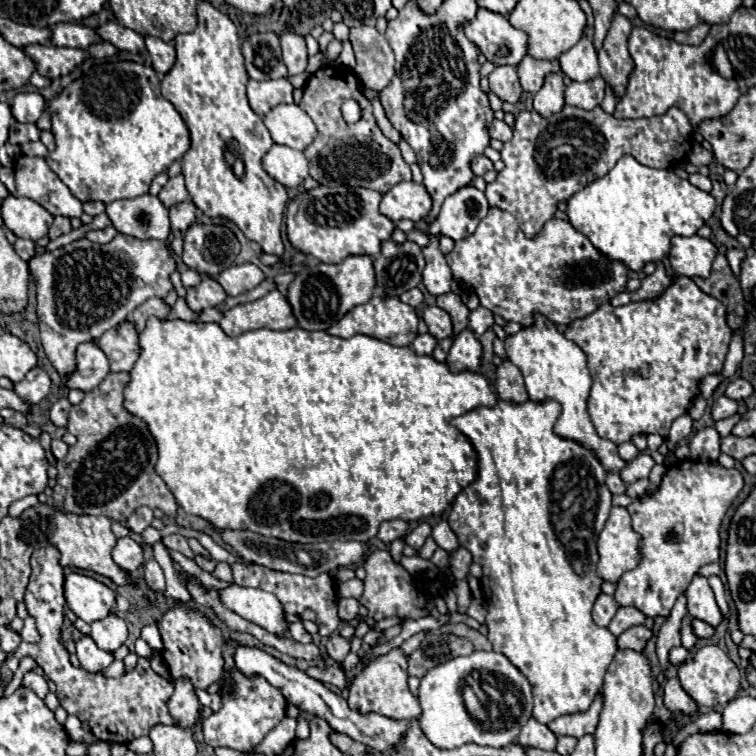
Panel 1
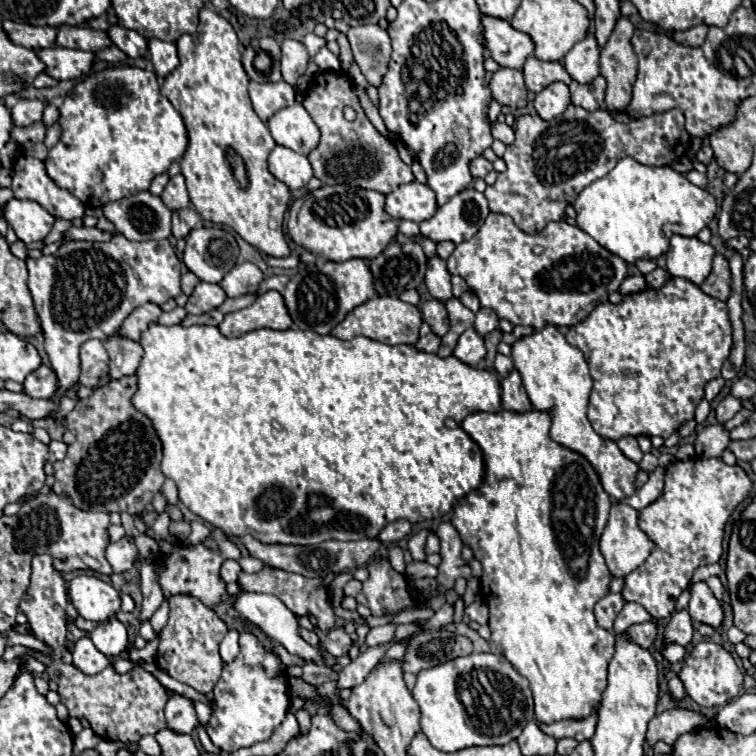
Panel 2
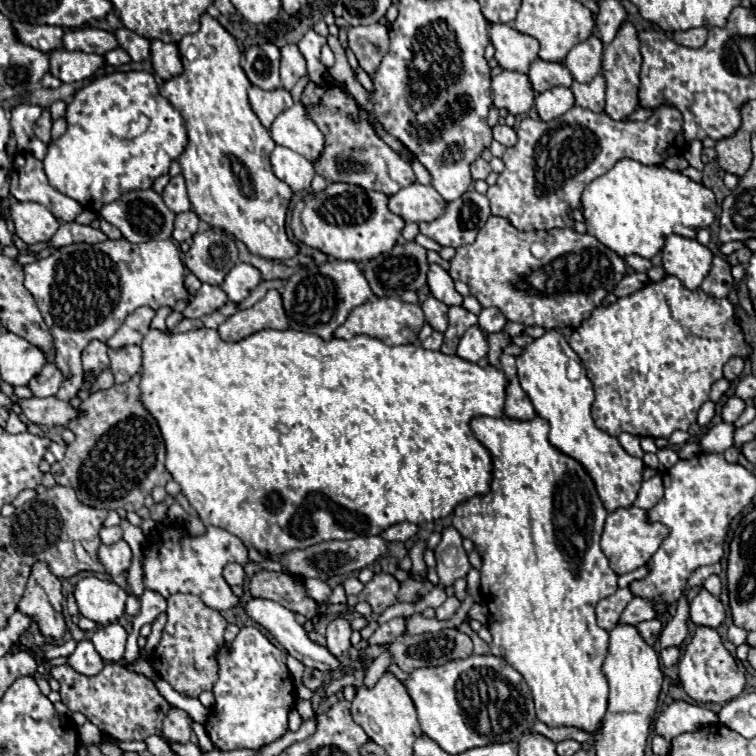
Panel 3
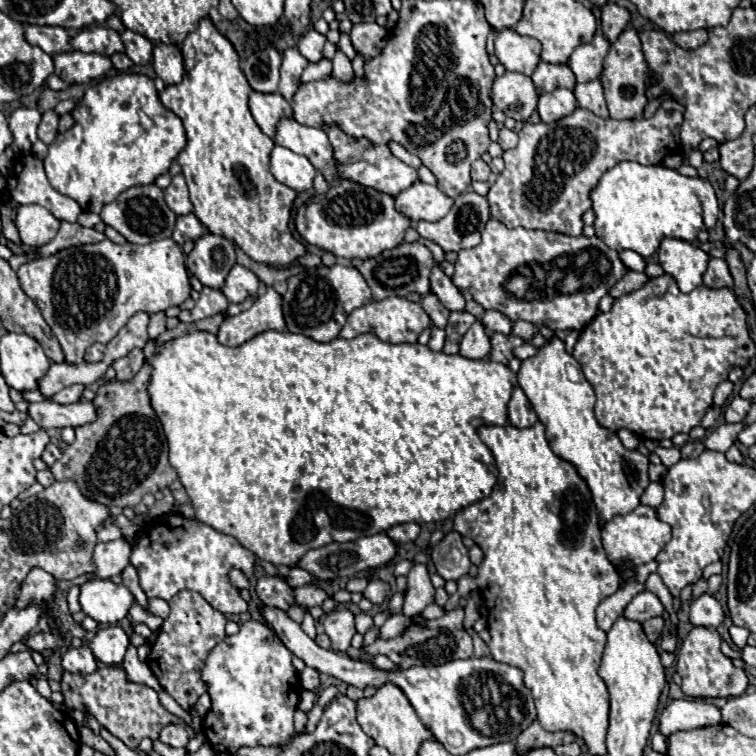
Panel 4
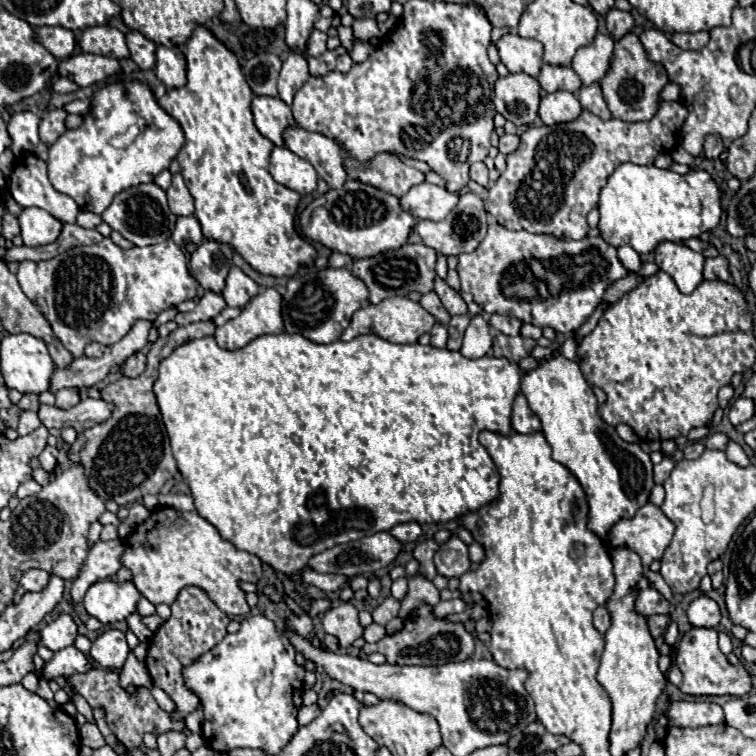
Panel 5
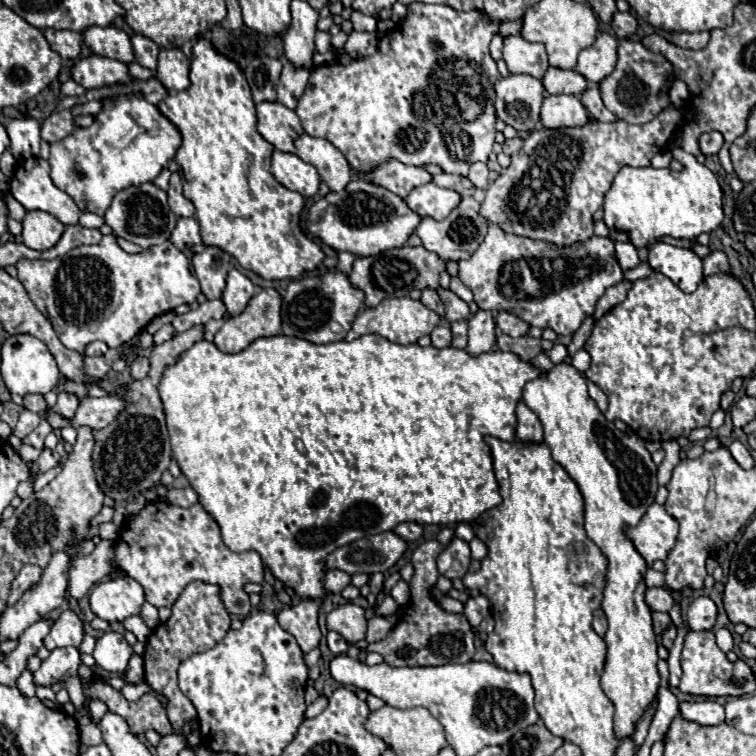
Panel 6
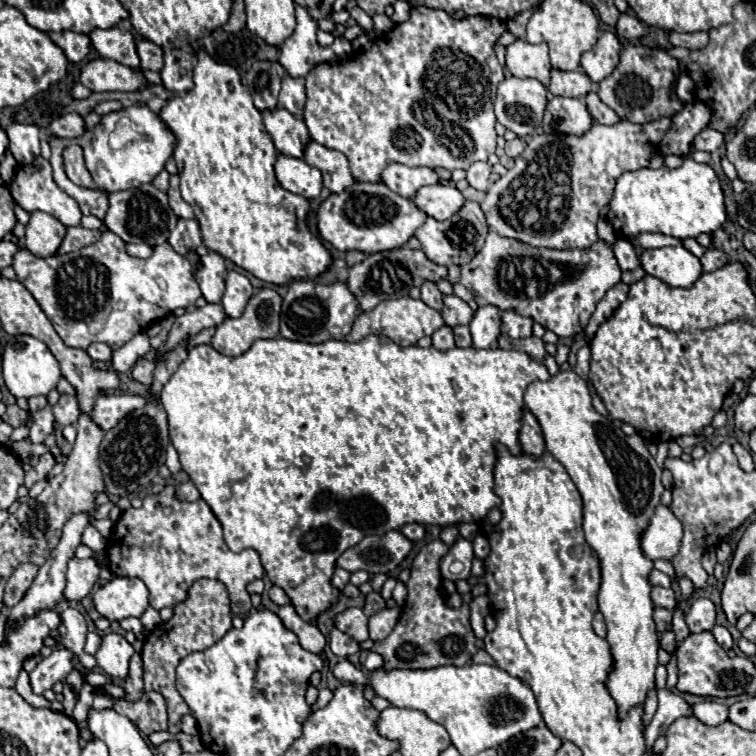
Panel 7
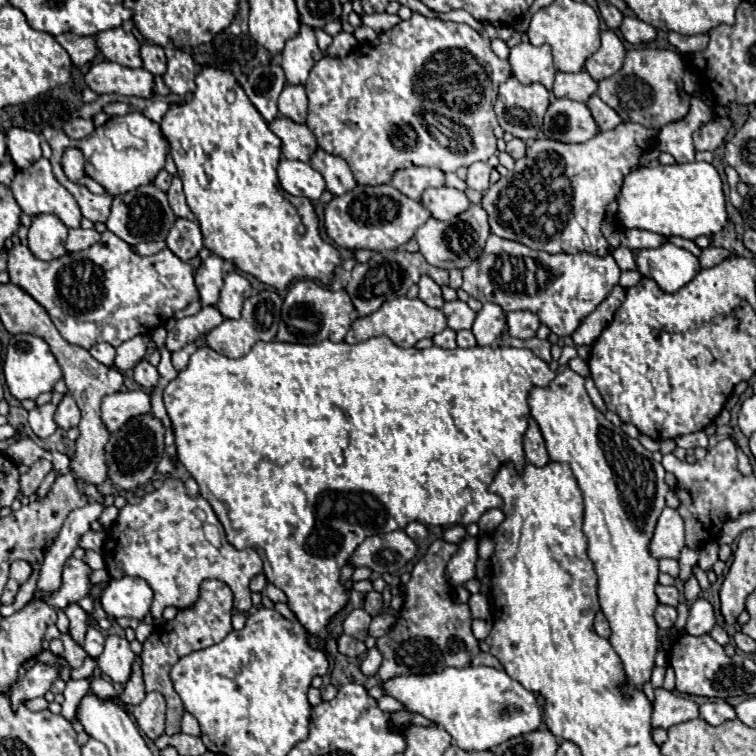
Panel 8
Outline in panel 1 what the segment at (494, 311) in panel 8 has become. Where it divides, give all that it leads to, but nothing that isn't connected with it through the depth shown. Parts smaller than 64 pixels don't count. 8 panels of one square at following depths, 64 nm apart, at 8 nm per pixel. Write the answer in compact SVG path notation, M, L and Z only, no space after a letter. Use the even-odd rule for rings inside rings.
M466 328L456 336L446 362L450 364L450 368L454 372L458 372L458 370L476 372L480 368L480 358L482 358L482 344L474 336L474 332L470 328Z

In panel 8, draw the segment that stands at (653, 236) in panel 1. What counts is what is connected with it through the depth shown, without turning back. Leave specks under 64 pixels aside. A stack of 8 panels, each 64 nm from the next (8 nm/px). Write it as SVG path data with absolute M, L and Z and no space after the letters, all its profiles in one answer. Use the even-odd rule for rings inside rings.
M708 162L646 166L632 170L622 184L618 198L618 220L624 228L640 228L662 236L680 236L694 240L720 232L726 222L726 200L722 178Z

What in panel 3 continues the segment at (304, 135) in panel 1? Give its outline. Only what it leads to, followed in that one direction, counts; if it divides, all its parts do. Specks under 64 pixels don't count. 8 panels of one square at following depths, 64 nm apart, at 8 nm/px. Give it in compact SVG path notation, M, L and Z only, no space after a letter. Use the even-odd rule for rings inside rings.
M298 102L274 120L270 134L276 144L302 154L310 162L320 158L320 152L324 150L324 134L306 116L304 106Z

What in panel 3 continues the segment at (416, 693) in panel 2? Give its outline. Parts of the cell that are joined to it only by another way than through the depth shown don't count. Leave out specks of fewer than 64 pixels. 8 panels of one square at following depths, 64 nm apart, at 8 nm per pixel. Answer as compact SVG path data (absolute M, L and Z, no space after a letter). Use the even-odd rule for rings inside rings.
M472 654L436 668L416 668L402 684L418 710L422 732L448 754L496 742L516 742L536 720L532 692L522 674L492 654Z

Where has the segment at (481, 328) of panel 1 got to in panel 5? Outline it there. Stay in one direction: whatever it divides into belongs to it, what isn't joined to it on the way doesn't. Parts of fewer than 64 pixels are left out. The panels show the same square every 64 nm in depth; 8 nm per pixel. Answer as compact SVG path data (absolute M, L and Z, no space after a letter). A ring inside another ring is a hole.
M492 314L490 316L490 326L494 326L496 330L500 330L506 336L518 336L522 322L512 318L512 316L502 316L502 314Z

